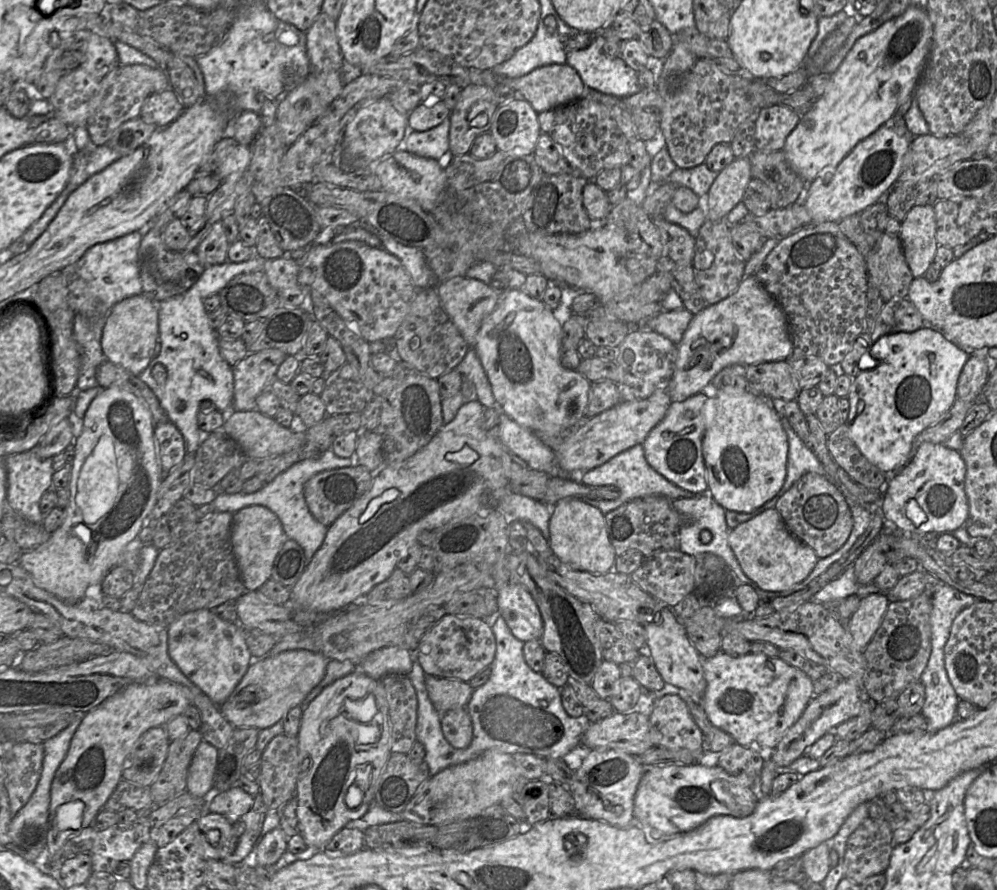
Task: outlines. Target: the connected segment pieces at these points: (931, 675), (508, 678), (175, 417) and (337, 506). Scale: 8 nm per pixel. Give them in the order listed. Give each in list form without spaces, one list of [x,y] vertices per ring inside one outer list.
[[[941,580],[938,584],[930,585],[928,590],[932,593],[933,608],[931,612],[931,654],[920,678],[925,689],[931,686],[937,672],[942,674],[945,645],[957,613],[962,608],[967,608],[981,600],[959,591]]]
[[[493,615],[490,625],[496,639],[496,653],[490,666],[489,680],[473,690],[466,706],[473,725],[473,738],[467,748],[455,748],[444,737],[441,715],[428,696],[426,674],[416,659],[407,675],[418,702],[416,740],[425,746],[424,761],[428,763],[431,776],[449,766],[475,759],[488,750],[511,755],[526,753],[542,758],[562,758],[581,745],[582,735],[589,726],[585,714],[579,718],[569,716],[563,708],[560,689],[528,666],[524,658],[524,642],[512,634],[505,619],[501,615]]]
[[[255,254],[251,259],[240,263],[228,261],[219,265],[206,266],[202,275],[190,289],[157,304],[161,351],[151,360],[147,368],[138,377],[151,388],[162,408],[165,410],[168,419],[176,425],[183,435],[188,454],[195,454],[201,443],[211,433],[202,431],[198,426],[197,417],[200,412],[199,405],[201,401],[205,399],[211,400],[214,402],[216,409],[224,413],[229,413],[233,410],[233,366],[230,366],[220,354],[218,346],[219,337],[210,324],[208,313],[205,311],[203,302],[208,296],[219,294],[234,277],[241,274],[262,271],[264,263],[265,260]]]
[[[360,465],[324,471],[309,479],[304,486],[304,497],[313,517],[321,524],[331,526],[371,487],[375,473]]]

